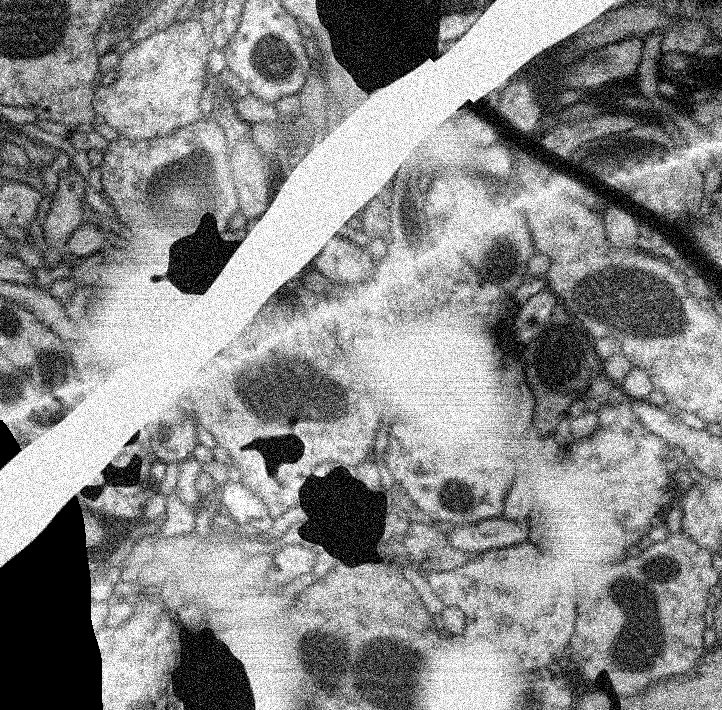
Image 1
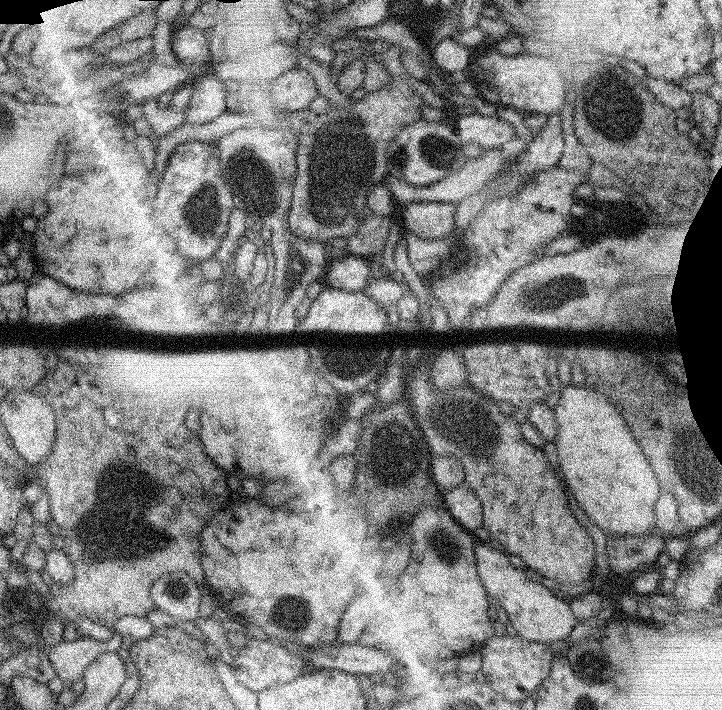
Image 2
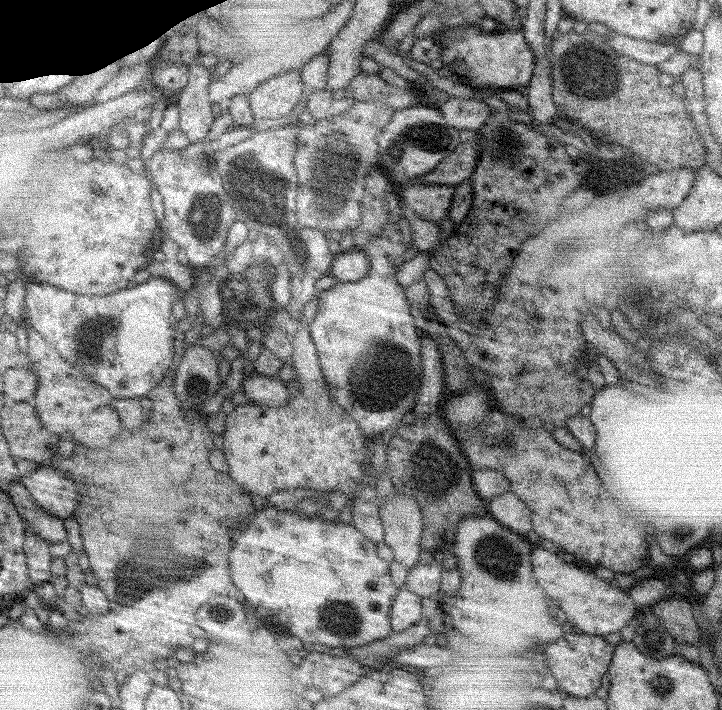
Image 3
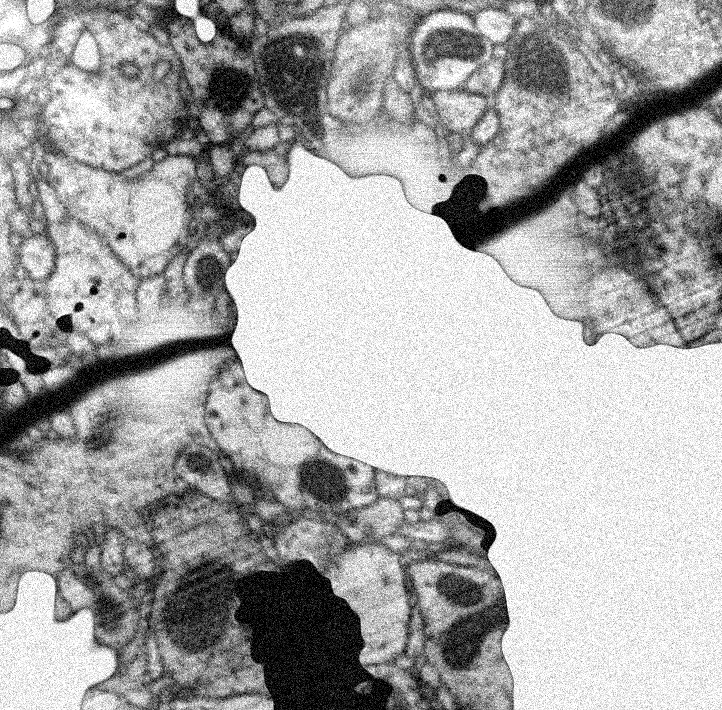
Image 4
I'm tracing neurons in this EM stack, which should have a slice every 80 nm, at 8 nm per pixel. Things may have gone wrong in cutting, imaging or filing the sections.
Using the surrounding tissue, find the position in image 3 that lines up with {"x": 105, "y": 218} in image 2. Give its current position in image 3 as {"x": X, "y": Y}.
{"x": 92, "y": 228}

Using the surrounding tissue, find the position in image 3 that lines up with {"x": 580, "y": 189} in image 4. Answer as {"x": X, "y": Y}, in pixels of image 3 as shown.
{"x": 583, "y": 316}

